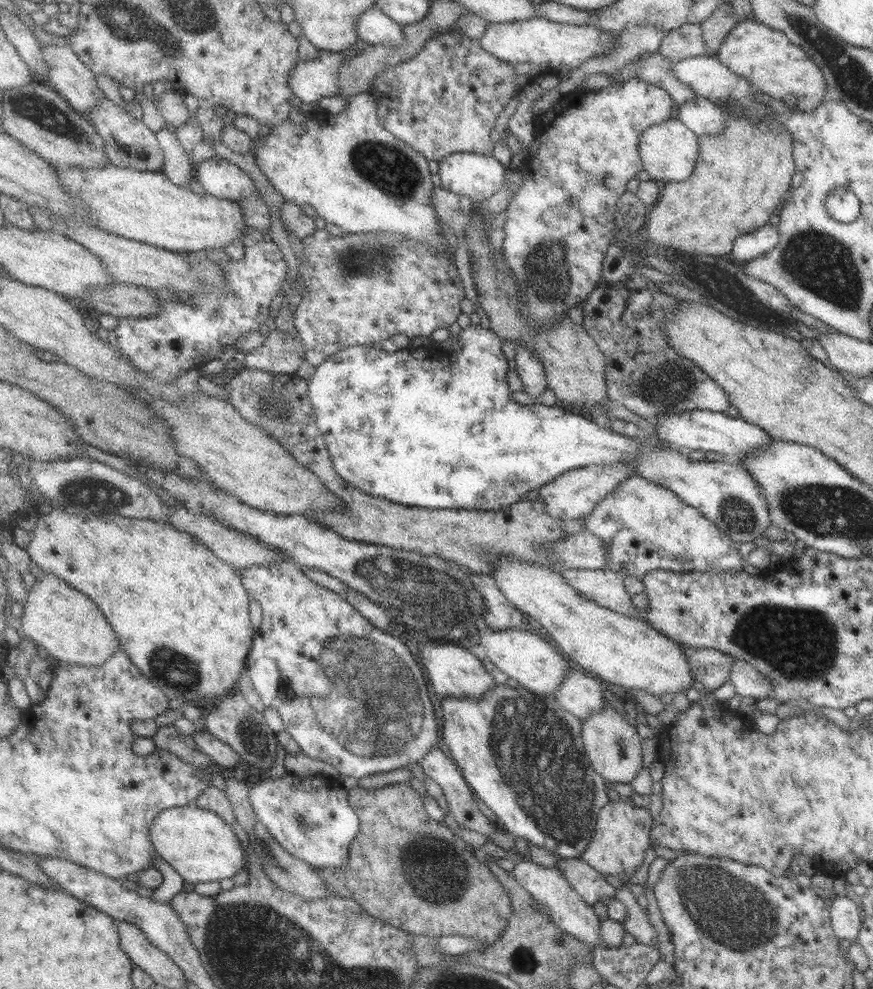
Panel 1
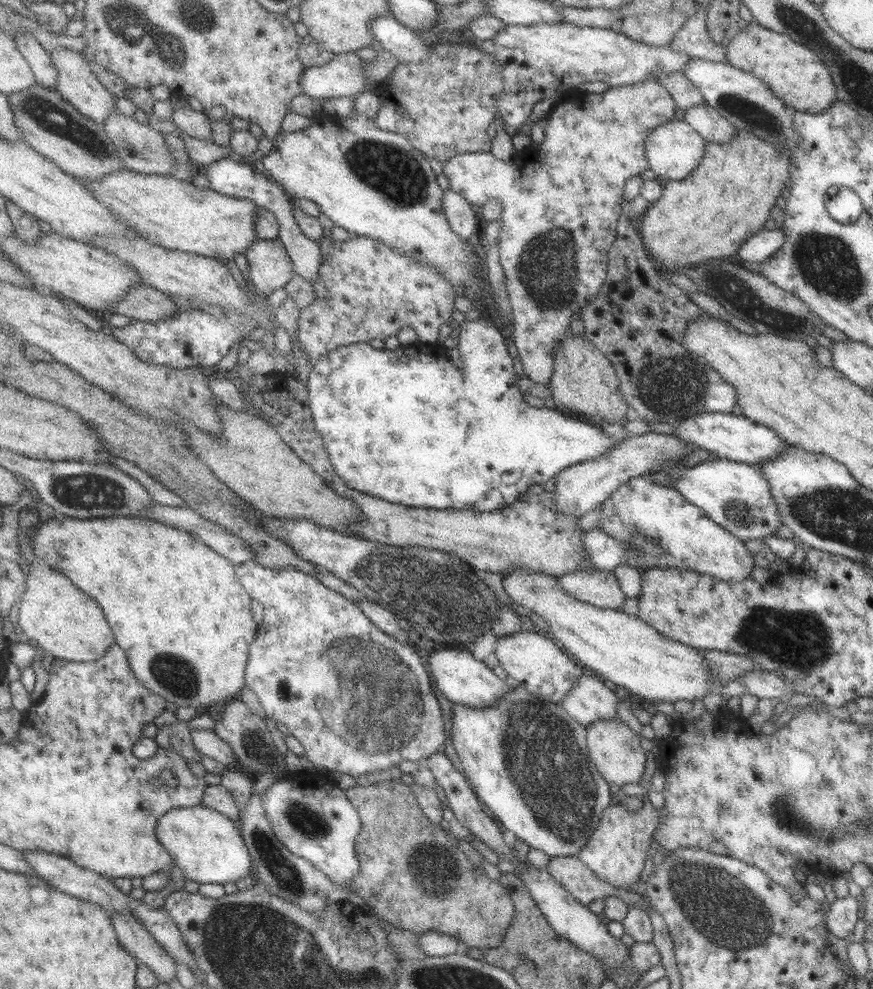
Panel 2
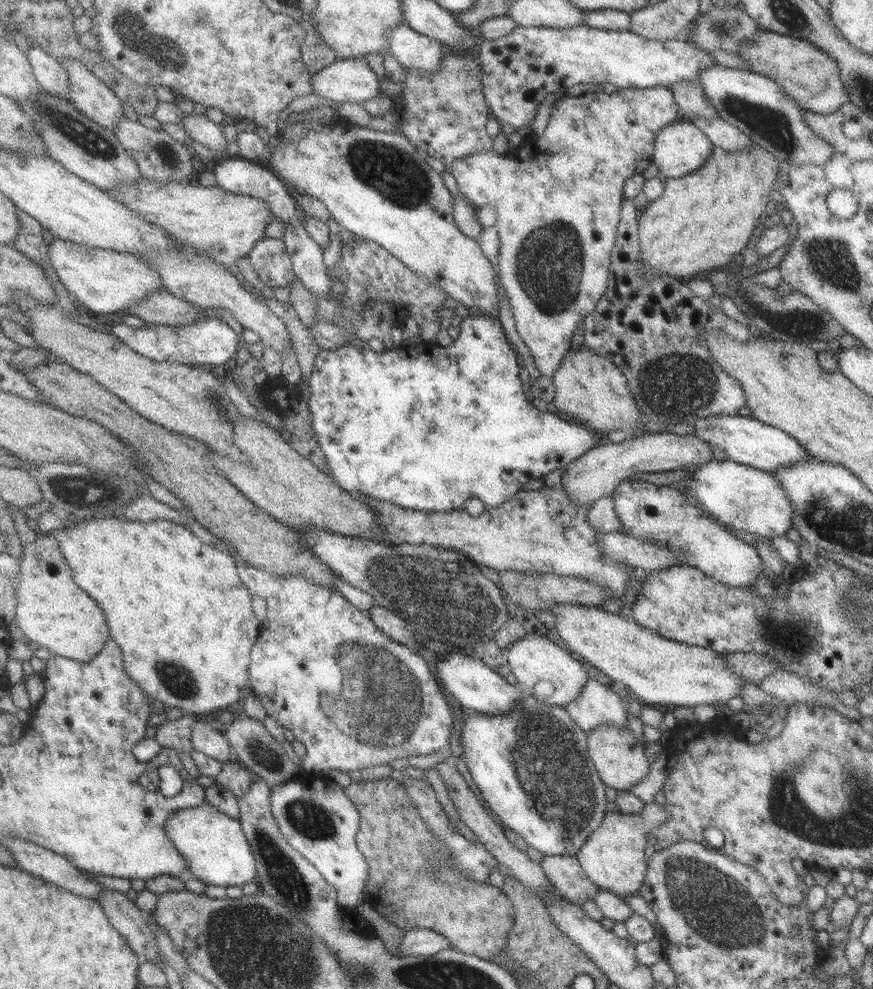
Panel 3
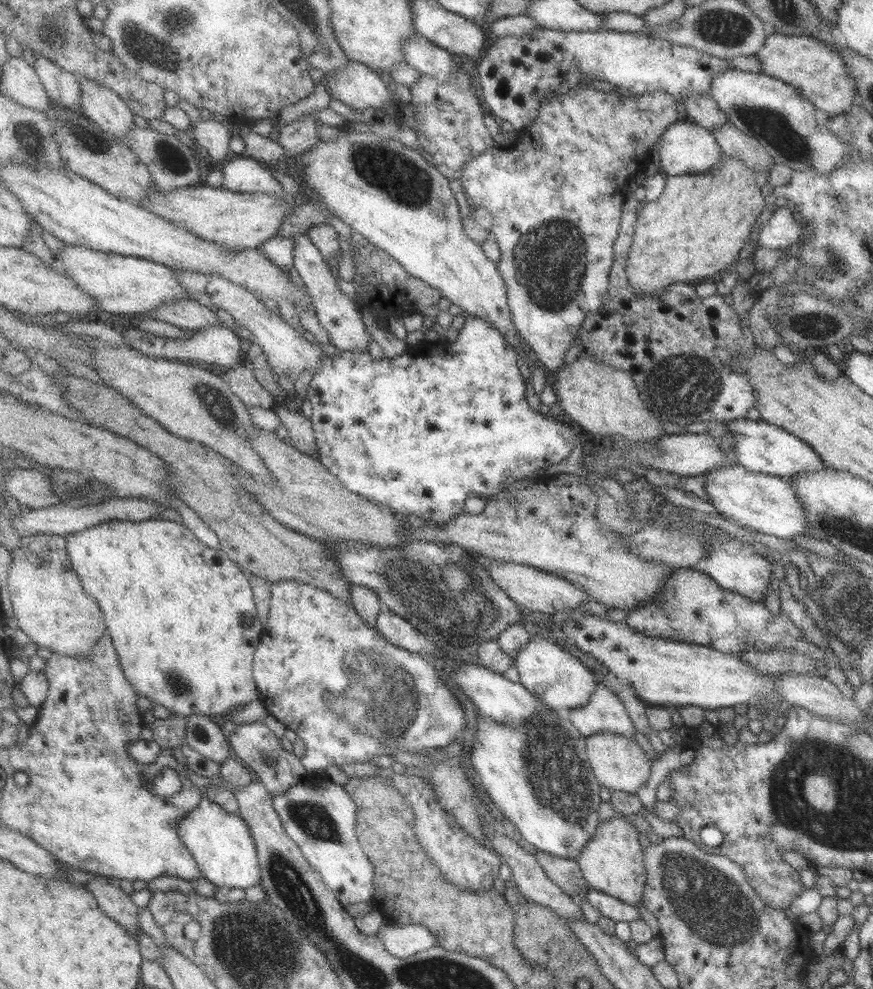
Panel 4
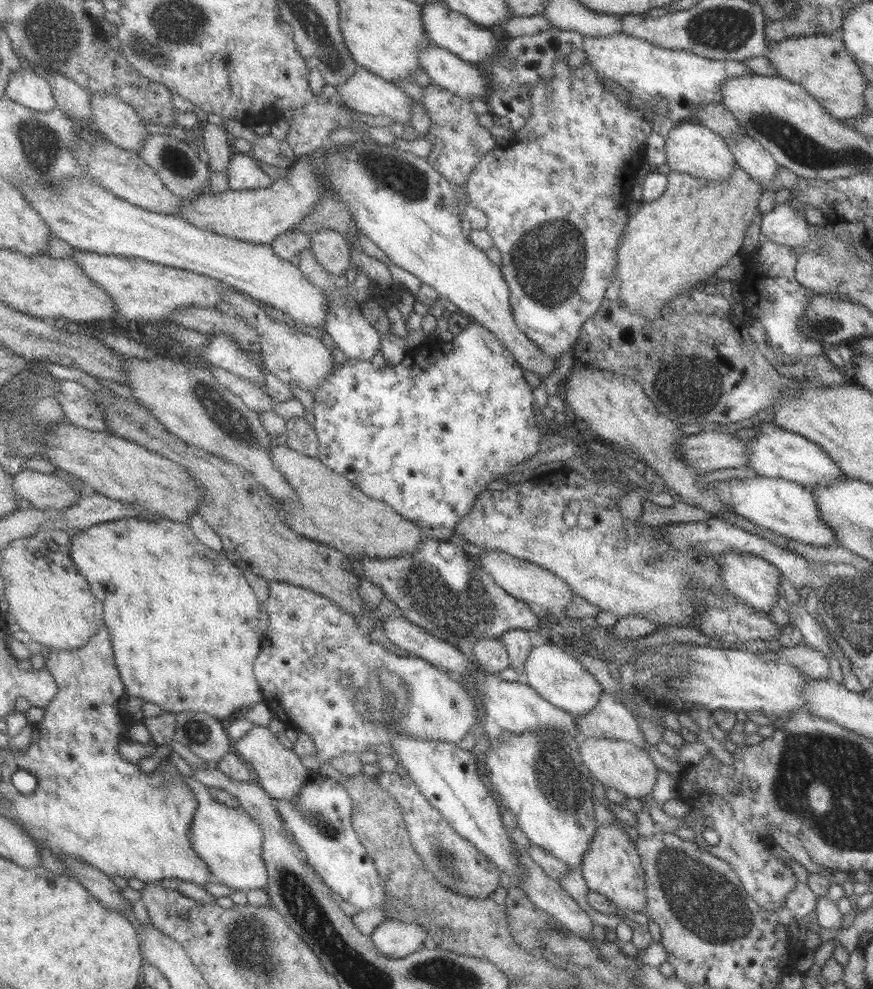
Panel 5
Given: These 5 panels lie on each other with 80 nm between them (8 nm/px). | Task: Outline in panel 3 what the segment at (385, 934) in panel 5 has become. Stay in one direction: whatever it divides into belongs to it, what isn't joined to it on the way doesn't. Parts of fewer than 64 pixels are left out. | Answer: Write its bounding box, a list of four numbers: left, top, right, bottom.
[399,928,452,956]

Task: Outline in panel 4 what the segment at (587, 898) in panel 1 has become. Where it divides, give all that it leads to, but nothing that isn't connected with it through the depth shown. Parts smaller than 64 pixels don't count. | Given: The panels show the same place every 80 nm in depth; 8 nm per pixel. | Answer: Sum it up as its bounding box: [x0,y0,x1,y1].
[535,851,590,900]

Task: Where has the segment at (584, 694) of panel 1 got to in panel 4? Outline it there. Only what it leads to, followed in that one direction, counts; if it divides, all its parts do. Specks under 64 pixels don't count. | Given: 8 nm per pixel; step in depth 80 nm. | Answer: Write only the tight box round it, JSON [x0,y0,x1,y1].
[567,683,636,739]

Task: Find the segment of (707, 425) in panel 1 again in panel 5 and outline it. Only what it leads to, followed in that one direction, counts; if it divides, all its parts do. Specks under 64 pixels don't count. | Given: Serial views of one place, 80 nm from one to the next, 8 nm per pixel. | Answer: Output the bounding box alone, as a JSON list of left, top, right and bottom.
[745,423,848,488]

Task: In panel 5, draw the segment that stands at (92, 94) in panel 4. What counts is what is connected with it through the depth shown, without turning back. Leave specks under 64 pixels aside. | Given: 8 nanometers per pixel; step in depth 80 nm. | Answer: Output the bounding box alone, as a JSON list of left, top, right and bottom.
[93,94,149,152]

